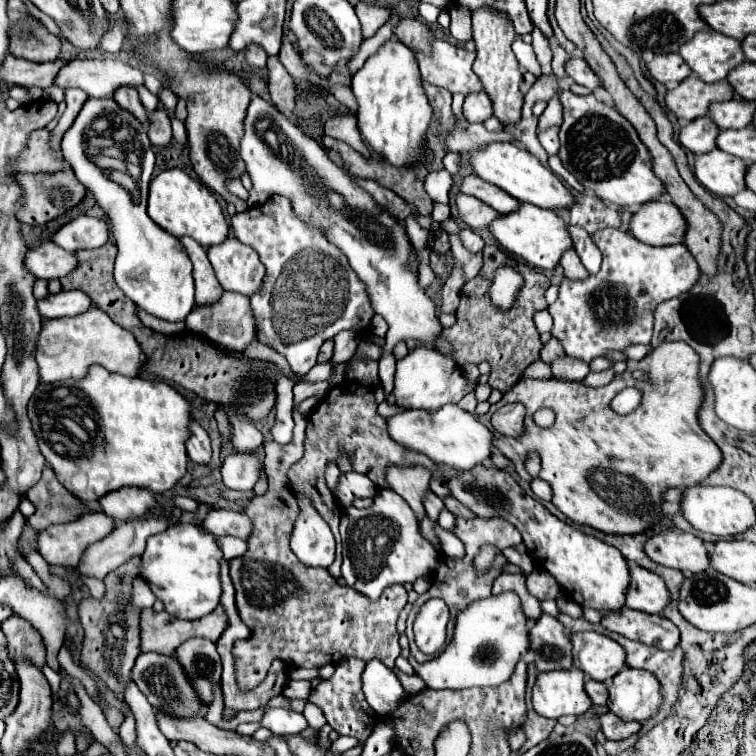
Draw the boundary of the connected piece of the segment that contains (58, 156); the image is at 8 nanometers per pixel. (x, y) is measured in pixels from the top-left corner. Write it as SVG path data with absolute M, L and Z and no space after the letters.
M34 130L26 150L14 162L14 172L58 172L66 164L60 150L50 148L50 130Z

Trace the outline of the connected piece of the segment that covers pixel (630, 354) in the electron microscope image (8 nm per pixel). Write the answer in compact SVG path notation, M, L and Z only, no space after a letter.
M638 344L629 346L626 350L623 351L623 353L627 357L627 359L638 361L644 358L649 353L649 349L647 346Z

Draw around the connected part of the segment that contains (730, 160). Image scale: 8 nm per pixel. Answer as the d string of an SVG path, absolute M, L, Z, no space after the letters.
M714 148L696 158L694 174L708 192L716 196L734 196L746 188L746 168L748 166L740 158Z

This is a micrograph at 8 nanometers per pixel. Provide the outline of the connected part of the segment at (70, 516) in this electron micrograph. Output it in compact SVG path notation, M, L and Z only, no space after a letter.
M50 466L42 470L42 478L26 492L26 498L36 506L36 512L28 518L28 526L34 532L42 532L50 524L78 520L86 510L84 502L58 482Z

